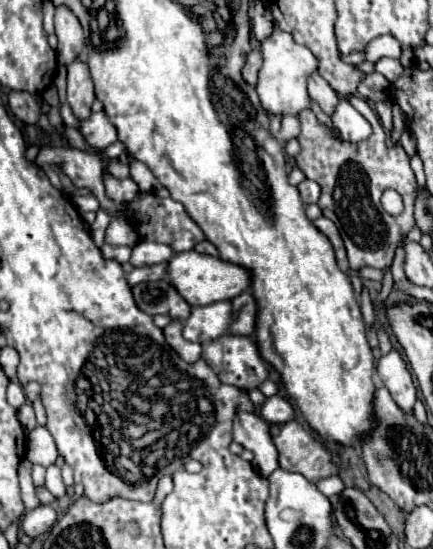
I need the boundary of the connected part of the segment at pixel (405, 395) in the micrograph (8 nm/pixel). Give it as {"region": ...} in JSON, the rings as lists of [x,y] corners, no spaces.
{"region":[[[392,349],[386,357],[380,357],[380,361],[378,361],[378,377],[382,379],[384,387],[394,397],[396,405],[404,413],[412,413],[414,403],[416,403],[416,389],[414,389],[412,377],[410,377],[408,367],[406,367],[404,359],[400,357],[400,353],[396,353]]]}

